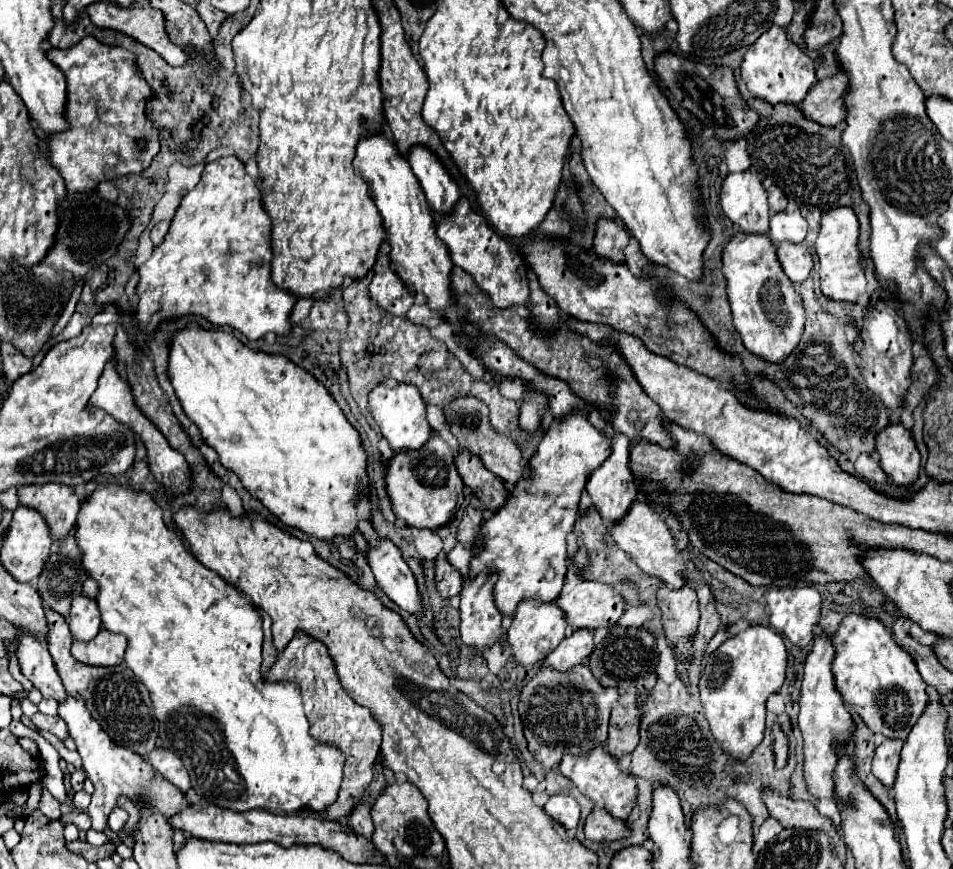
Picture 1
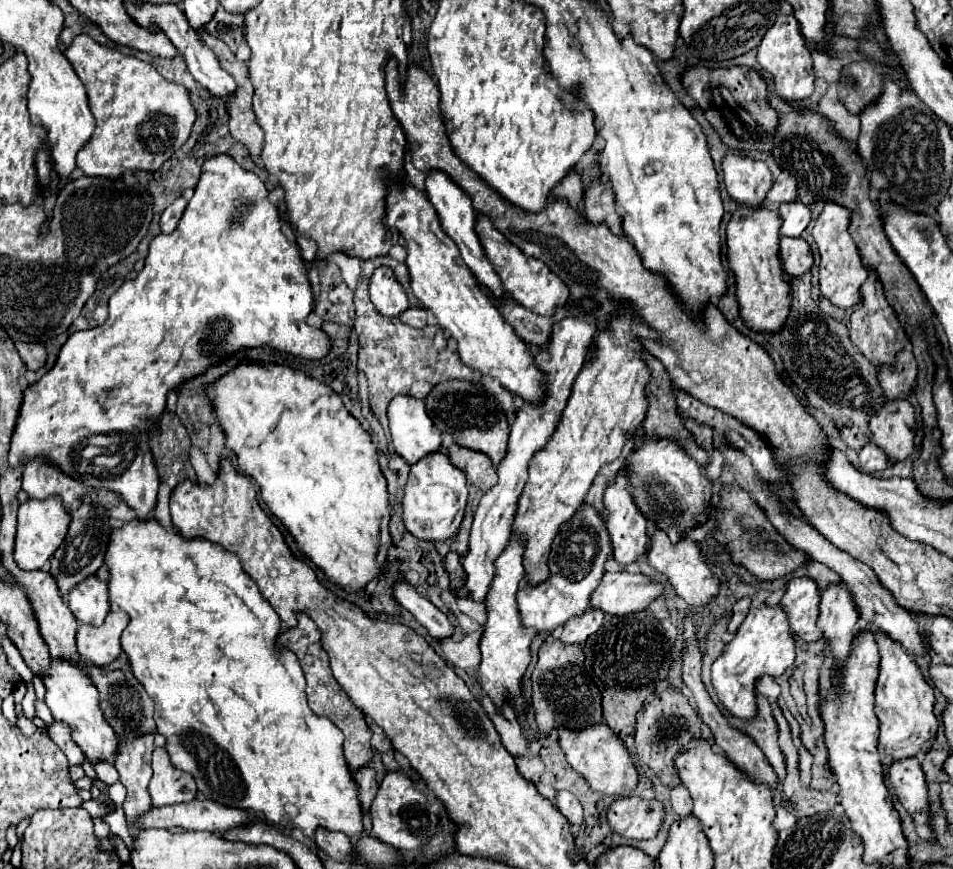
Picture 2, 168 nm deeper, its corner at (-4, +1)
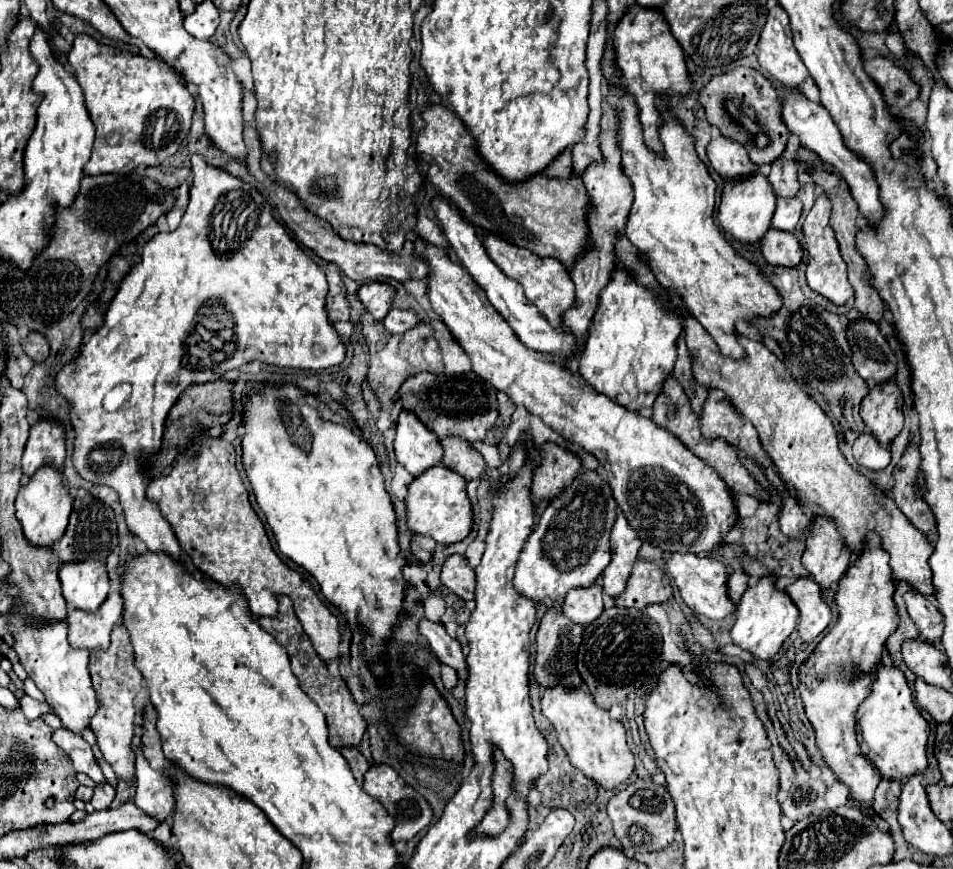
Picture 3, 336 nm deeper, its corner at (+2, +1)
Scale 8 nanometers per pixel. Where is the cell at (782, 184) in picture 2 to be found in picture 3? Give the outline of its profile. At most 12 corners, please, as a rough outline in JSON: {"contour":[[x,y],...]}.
{"contour":[[778,159],[768,181],[776,197],[794,197],[800,189],[798,165]]}

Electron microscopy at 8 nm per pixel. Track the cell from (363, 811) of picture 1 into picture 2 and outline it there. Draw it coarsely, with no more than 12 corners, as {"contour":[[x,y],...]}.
{"contour":[[370,767],[354,773],[364,817],[376,797],[376,773]]}

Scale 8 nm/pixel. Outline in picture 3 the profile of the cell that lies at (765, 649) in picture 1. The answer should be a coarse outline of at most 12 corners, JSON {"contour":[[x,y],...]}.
{"contour":[[770,573],[750,583],[730,637],[770,661],[798,609]]}

